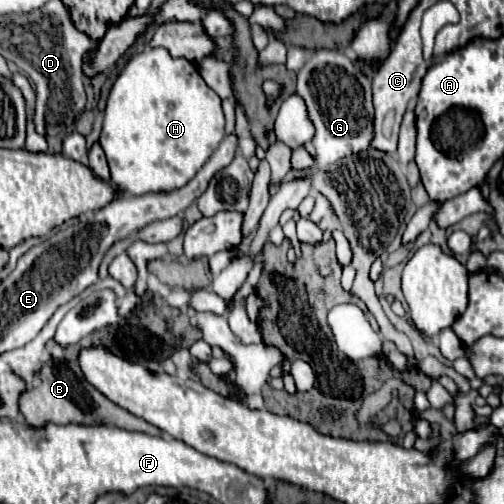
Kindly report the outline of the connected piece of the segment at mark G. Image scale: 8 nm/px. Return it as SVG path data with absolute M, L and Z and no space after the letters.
M320 49L314 57L304 63L298 73L296 93L306 101L310 119L316 125L314 147L318 153L318 167L336 163L354 153L372 147L374 139L374 105L372 105L372 83L352 59L340 51Z

